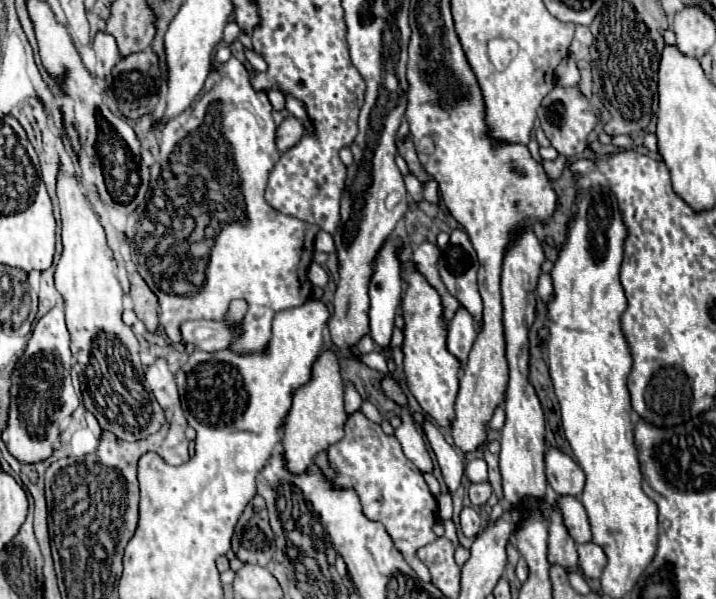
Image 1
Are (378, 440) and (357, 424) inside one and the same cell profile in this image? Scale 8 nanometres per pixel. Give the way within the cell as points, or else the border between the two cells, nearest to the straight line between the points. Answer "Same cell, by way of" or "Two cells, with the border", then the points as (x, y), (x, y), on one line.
Same cell, by way of (367, 432)

